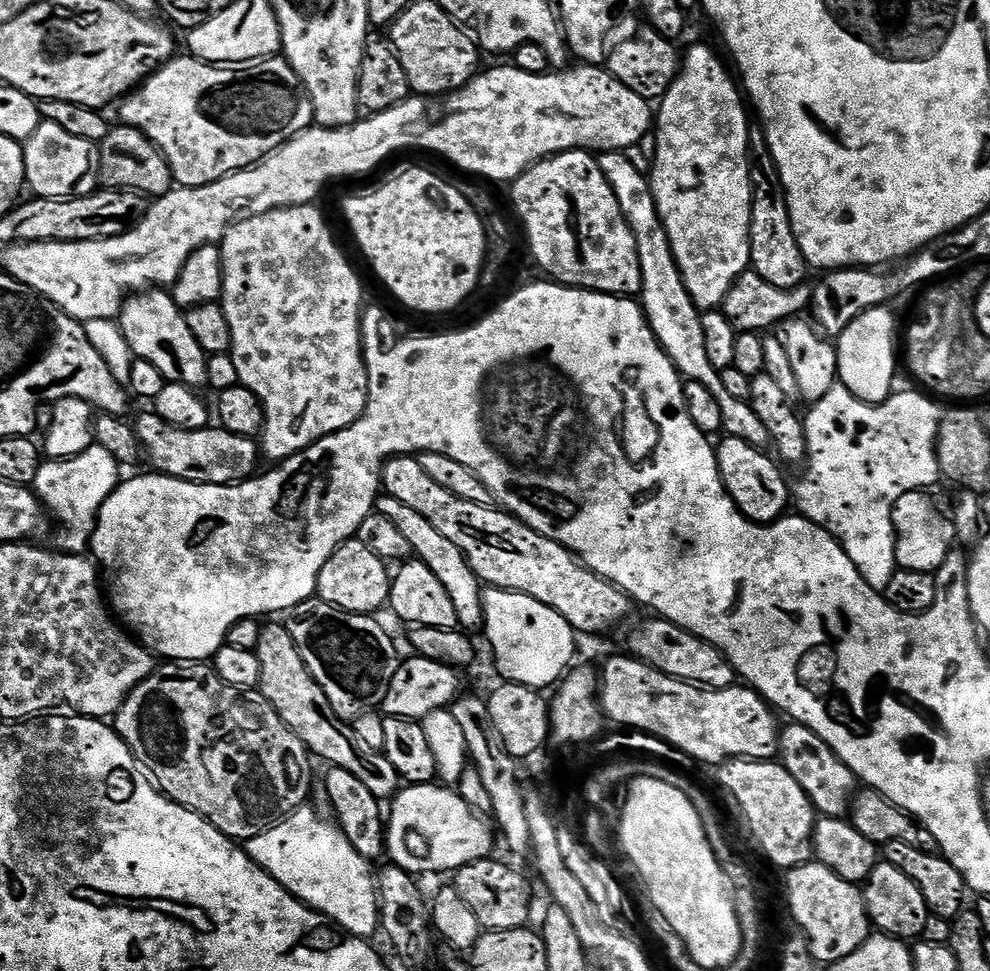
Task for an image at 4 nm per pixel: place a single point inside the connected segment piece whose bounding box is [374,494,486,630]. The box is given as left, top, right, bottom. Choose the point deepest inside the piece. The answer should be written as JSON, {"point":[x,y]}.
{"point":[449,567]}

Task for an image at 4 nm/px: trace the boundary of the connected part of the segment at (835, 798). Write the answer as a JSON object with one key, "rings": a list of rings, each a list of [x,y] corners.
{"rings":[[[792,722],[780,733],[779,763],[802,786],[810,798],[813,808],[824,818],[844,818],[849,815],[852,801],[858,791],[858,781],[854,773],[841,762],[814,730]]]}

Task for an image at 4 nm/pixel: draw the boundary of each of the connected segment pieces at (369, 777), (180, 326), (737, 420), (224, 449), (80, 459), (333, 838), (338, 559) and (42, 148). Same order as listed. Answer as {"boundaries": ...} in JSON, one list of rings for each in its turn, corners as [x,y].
{"boundaries":[[[[283,623],[267,624],[260,629],[260,640],[255,649],[262,666],[258,689],[260,695],[268,699],[270,706],[274,706],[286,727],[298,734],[313,757],[321,756],[325,765],[333,768],[350,770],[354,778],[362,778],[362,782],[366,782],[370,794],[374,794],[381,802],[395,796],[402,781],[383,751],[372,751],[361,746],[348,732],[346,734],[339,728],[341,725],[332,715],[330,702],[326,694],[322,694],[322,686],[318,686],[318,682],[314,682],[314,678],[306,670],[306,662],[302,662],[302,654],[298,654],[294,638],[290,638],[287,627]]],[[[145,290],[124,301],[118,323],[128,351],[135,359],[150,362],[150,366],[155,366],[163,374],[167,383],[200,390],[208,380],[209,361],[202,346],[195,341],[194,334],[190,334],[184,313],[185,309],[175,304],[167,291]]],[[[627,151],[602,152],[599,153],[598,159],[606,182],[610,182],[610,190],[614,190],[614,198],[618,198],[618,210],[622,210],[626,226],[630,226],[630,234],[634,234],[638,262],[642,266],[642,286],[638,303],[644,309],[650,330],[681,377],[685,381],[701,383],[713,394],[722,412],[723,435],[742,438],[742,442],[750,442],[750,446],[761,450],[767,449],[770,441],[766,426],[759,421],[758,414],[754,414],[746,400],[732,397],[723,388],[720,371],[713,366],[706,354],[704,317],[701,309],[697,308],[696,303],[690,298],[686,282],[676,265],[672,243],[658,214],[658,202],[654,202],[652,181],[646,175],[645,169],[643,172],[628,156],[631,155]]],[[[154,410],[134,420],[134,429],[143,459],[148,459],[159,475],[195,484],[234,484],[247,480],[257,471],[256,459],[262,456],[257,441],[251,436],[230,434],[230,430],[219,426],[182,430],[167,424]]],[[[89,450],[68,460],[45,459],[40,465],[34,491],[45,509],[65,528],[63,551],[84,554],[89,551],[92,531],[96,528],[96,515],[102,502],[110,498],[116,485],[121,483],[121,465],[110,454]]],[[[301,806],[279,824],[247,841],[248,859],[269,872],[292,896],[319,912],[347,935],[372,938],[381,927],[380,901],[369,861],[354,850],[339,823],[323,820],[314,809]]],[[[359,538],[347,540],[329,558],[326,566],[322,566],[316,579],[316,596],[330,602],[330,606],[338,606],[359,616],[379,613],[379,608],[389,603],[394,592],[388,581],[388,568],[389,565],[380,560],[374,550],[362,546]]],[[[43,121],[28,140],[23,141],[24,179],[32,188],[33,197],[45,200],[66,200],[69,196],[89,196],[97,191],[100,178],[100,149],[86,138],[78,138],[54,126],[54,122]]]]}

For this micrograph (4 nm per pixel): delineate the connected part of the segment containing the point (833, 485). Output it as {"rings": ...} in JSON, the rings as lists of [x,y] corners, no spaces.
{"rings":[[[837,382],[830,394],[811,405],[807,409],[808,416],[803,417],[808,459],[803,469],[804,477],[794,488],[794,504],[800,507],[797,508],[799,515],[829,532],[840,543],[850,562],[854,562],[858,574],[862,574],[865,582],[877,590],[890,586],[890,578],[894,578],[898,570],[892,521],[894,502],[898,502],[902,494],[931,489],[931,484],[942,480],[936,453],[942,408],[936,405],[939,403],[931,395],[915,391],[897,391],[880,404],[868,404]]]}

